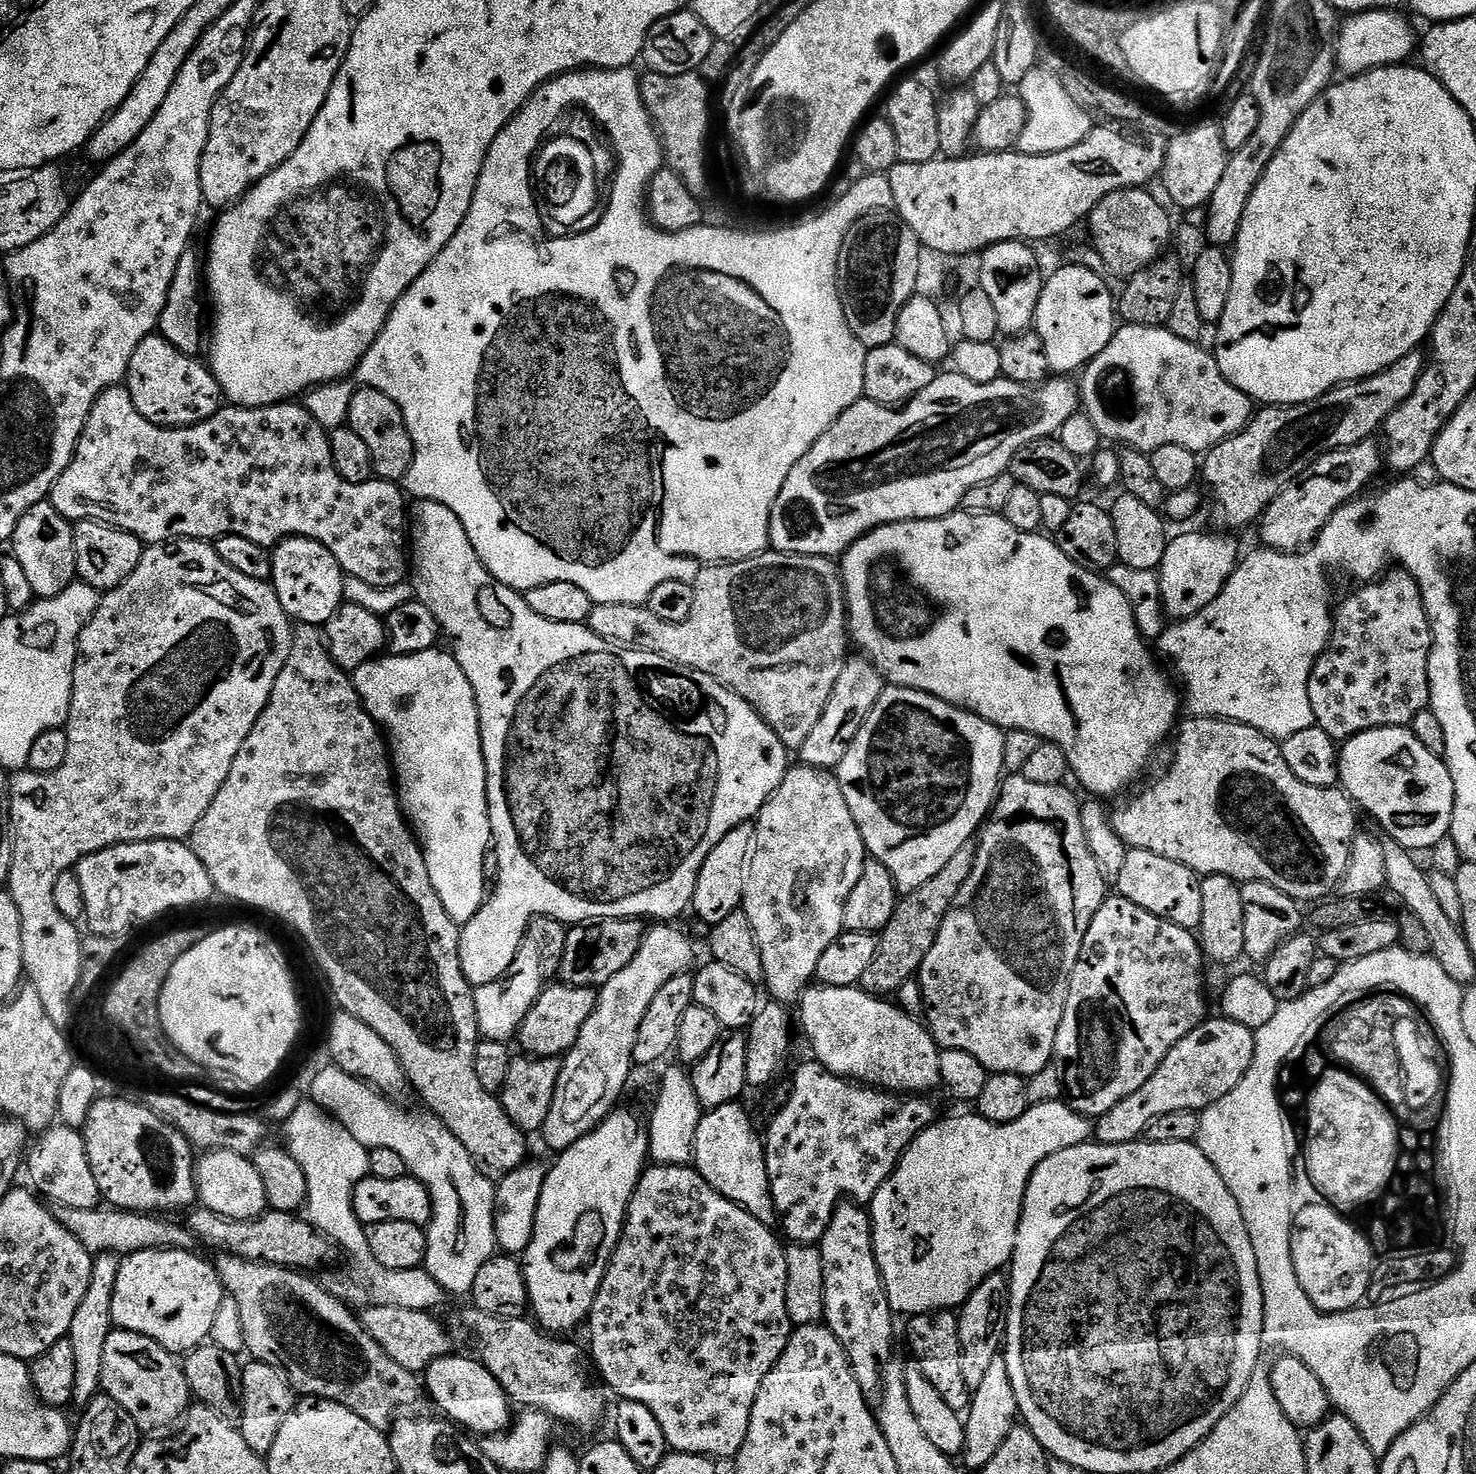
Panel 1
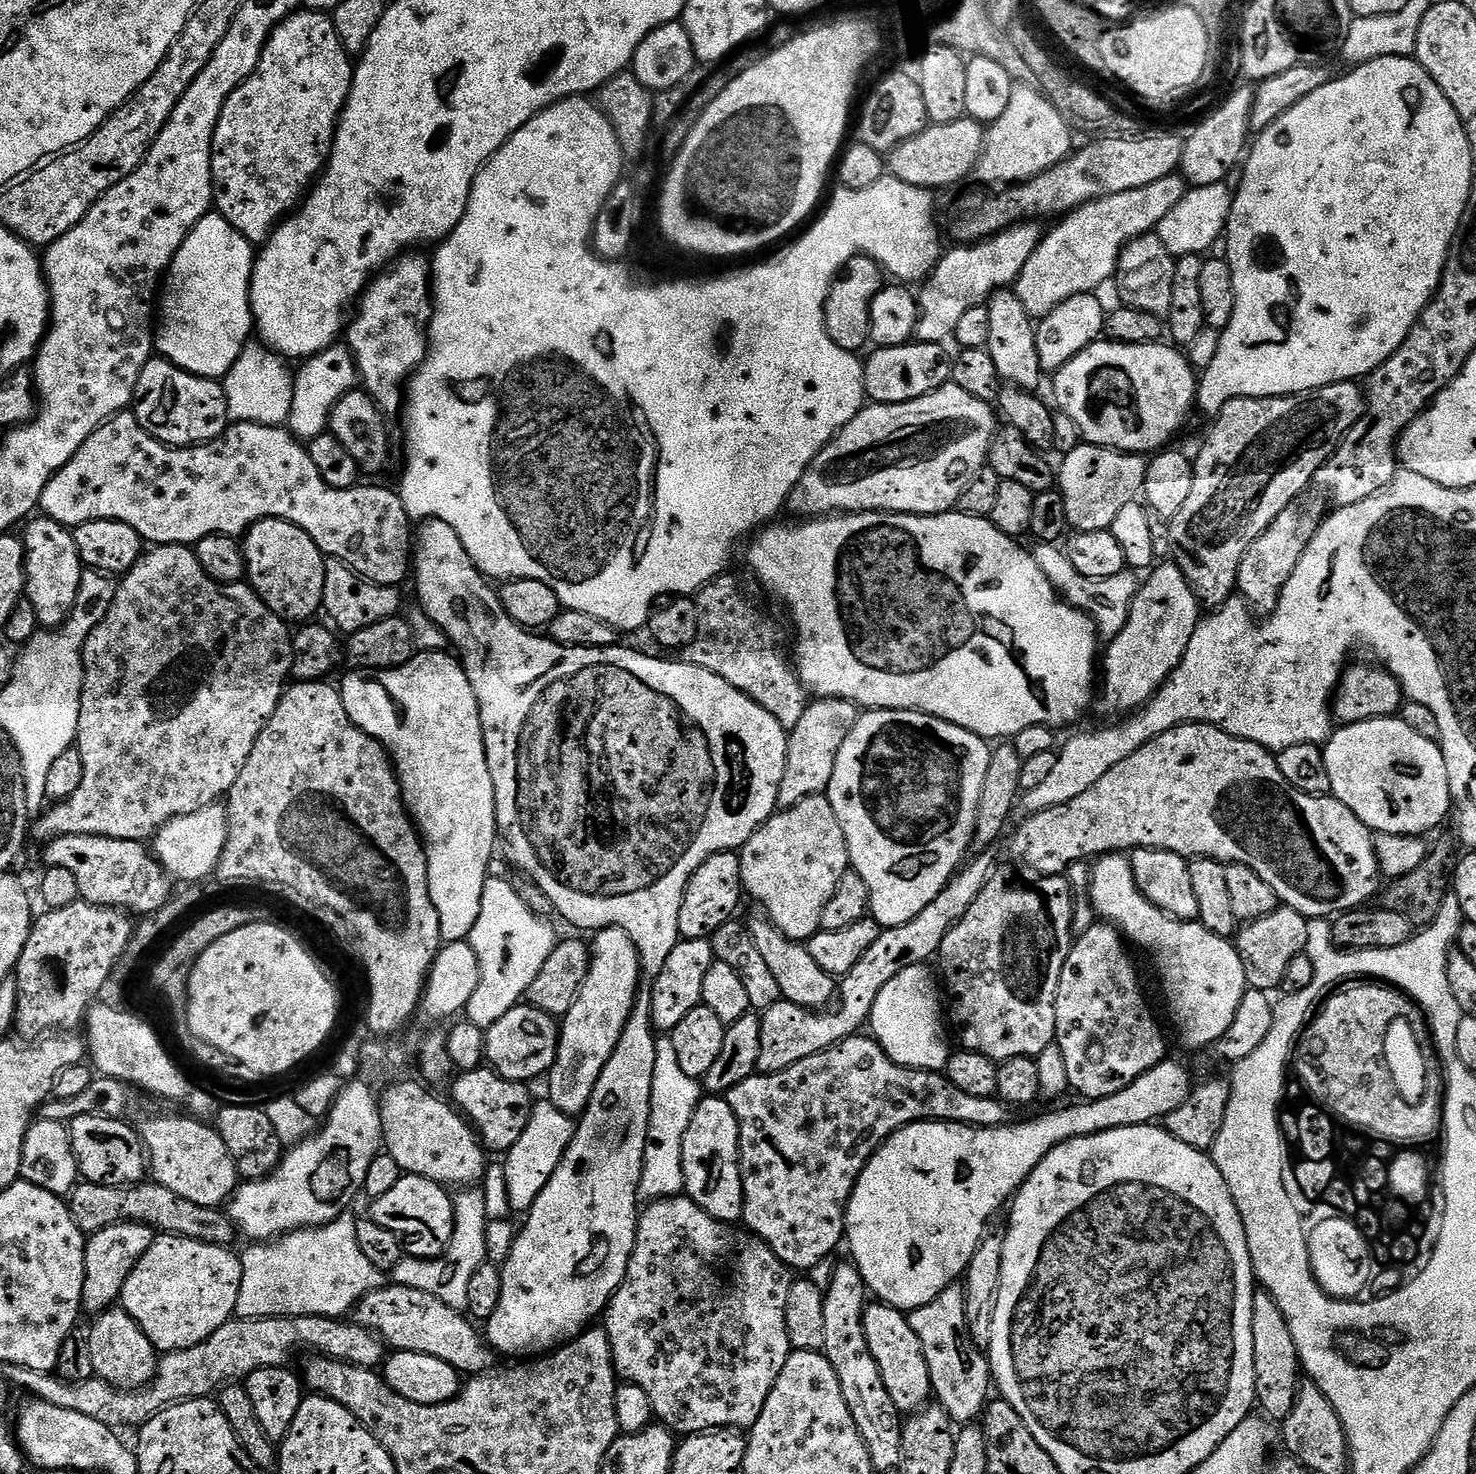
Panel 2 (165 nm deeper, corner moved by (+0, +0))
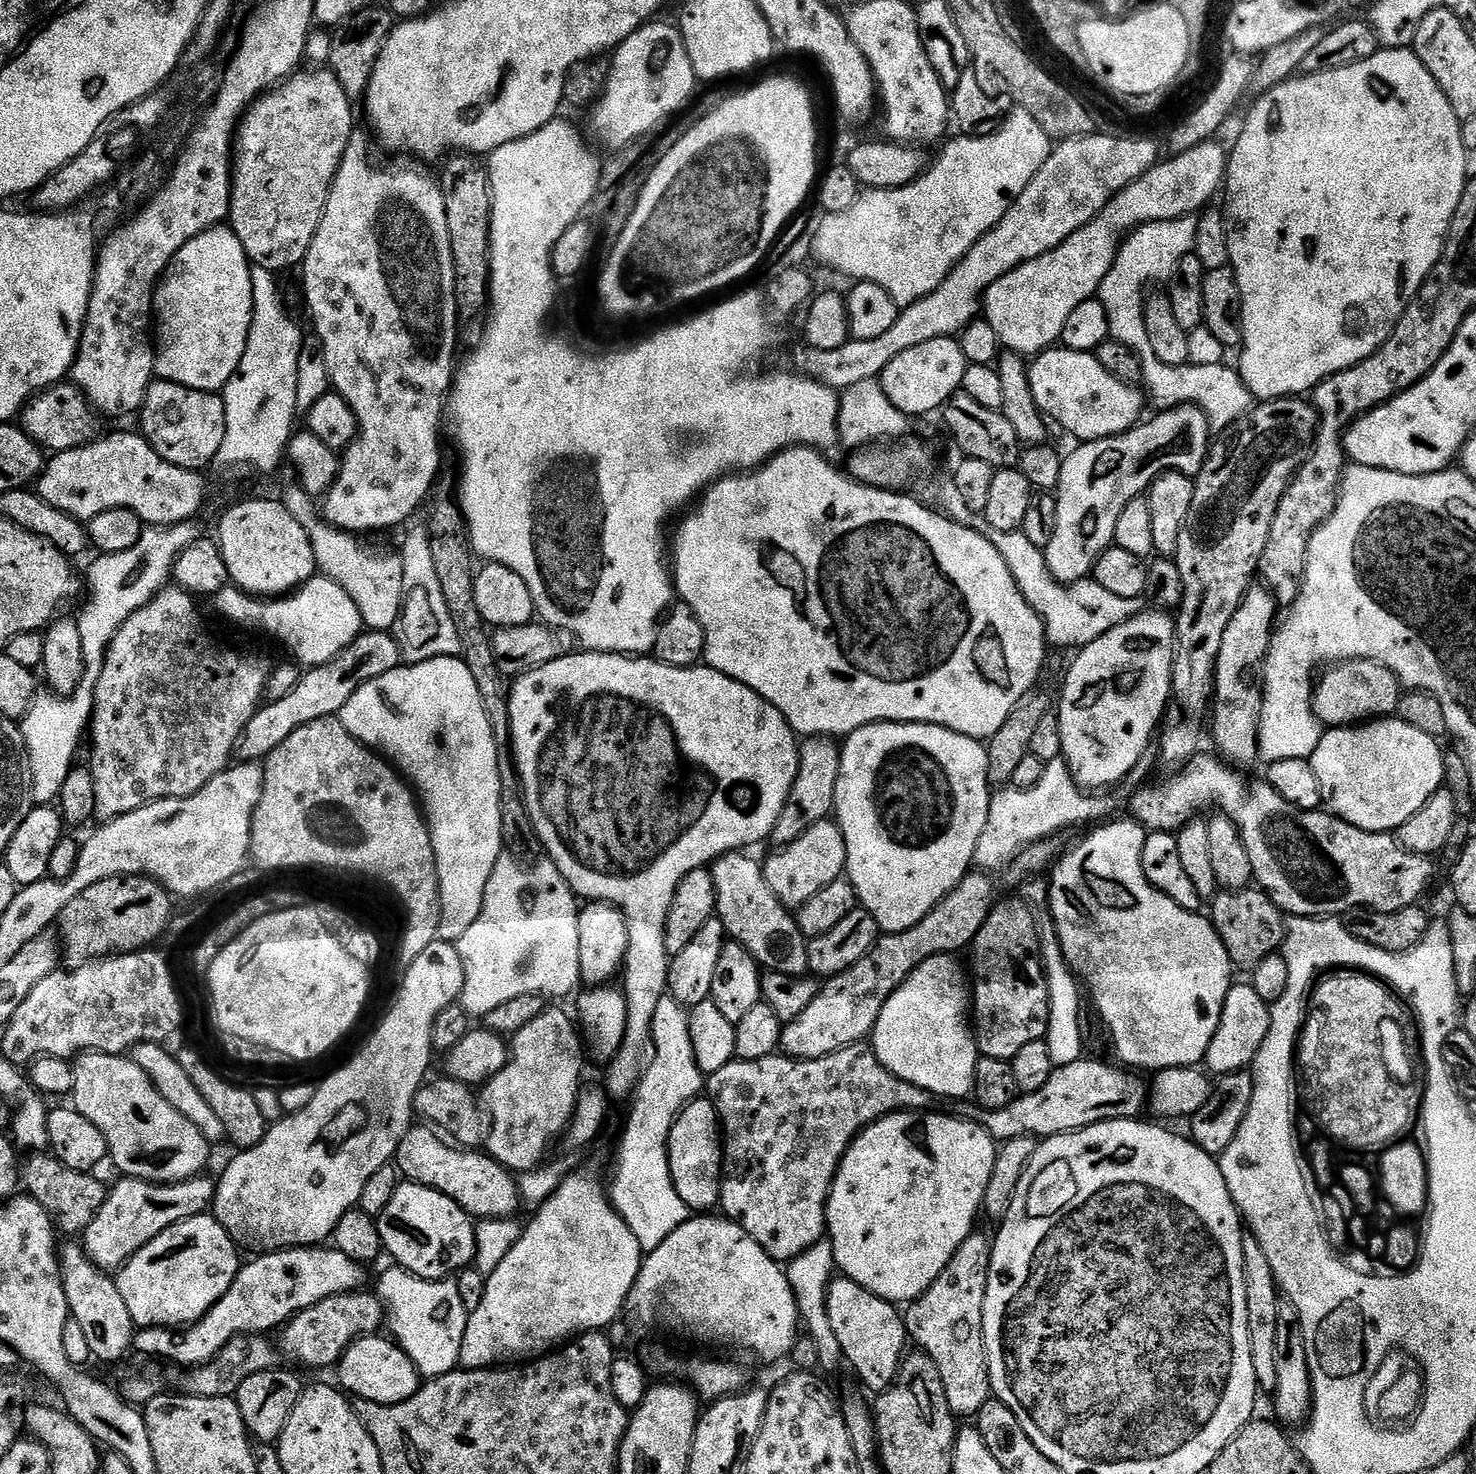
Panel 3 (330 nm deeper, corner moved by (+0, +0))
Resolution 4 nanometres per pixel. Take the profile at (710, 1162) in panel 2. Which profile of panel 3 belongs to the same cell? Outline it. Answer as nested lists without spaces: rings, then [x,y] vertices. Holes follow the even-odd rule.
[[[707,1098],[691,1100],[674,1122],[668,1139],[668,1165],[678,1198],[689,1210],[704,1214],[720,1203],[720,1179],[724,1176],[724,1145],[720,1119],[712,1101]]]

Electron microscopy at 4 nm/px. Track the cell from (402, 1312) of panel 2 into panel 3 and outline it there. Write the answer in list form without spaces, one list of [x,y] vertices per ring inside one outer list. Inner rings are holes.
[[[371,1291],[334,1294],[330,1298],[322,1298],[322,1302],[314,1302],[314,1306],[292,1317],[279,1333],[278,1348],[287,1359],[289,1356],[308,1368],[328,1368],[331,1364],[333,1367],[339,1365],[340,1357],[355,1340],[377,1335],[385,1324],[384,1306],[380,1303],[380,1297]]]

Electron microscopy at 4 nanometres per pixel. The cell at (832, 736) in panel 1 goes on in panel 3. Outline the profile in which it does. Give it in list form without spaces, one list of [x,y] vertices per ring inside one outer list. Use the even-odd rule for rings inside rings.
[[[809,736],[800,744],[800,761],[798,762],[798,778],[794,778],[794,786],[790,790],[790,798],[774,826],[770,840],[782,849],[790,842],[802,838],[810,826],[829,819],[836,807],[836,787],[840,773],[841,745],[827,736]]]

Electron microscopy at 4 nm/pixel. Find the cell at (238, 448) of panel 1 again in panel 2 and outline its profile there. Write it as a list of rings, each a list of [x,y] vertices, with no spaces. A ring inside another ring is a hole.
[[[125,410],[112,417],[111,420],[107,420],[98,430],[94,430],[94,434],[90,434],[90,438],[86,438],[86,442],[80,447],[78,454],[74,454],[74,458],[70,458],[70,462],[66,462],[66,466],[62,466],[62,470],[56,472],[55,478],[46,486],[46,490],[42,490],[39,511],[49,520],[58,522],[69,530],[74,530],[91,520],[126,522],[126,526],[134,526],[134,530],[138,530],[142,539],[152,546],[161,544],[195,546],[199,540],[210,534],[240,538],[258,522],[262,522],[266,518],[278,518],[306,530],[306,534],[310,534],[310,538],[314,538],[318,550],[324,553],[327,559],[340,560],[348,568],[352,568],[361,579],[371,584],[395,588],[402,585],[401,583],[407,576],[409,579],[410,569],[414,564],[414,524],[413,521],[409,520],[406,510],[402,506],[399,491],[392,489],[391,492],[388,488],[364,487],[357,486],[346,490],[331,488],[322,478],[322,474],[318,474],[318,466],[314,466],[314,458],[310,458],[307,447],[284,426],[255,424],[254,422],[232,422],[229,423],[228,429],[222,435],[214,438],[209,444],[193,444],[191,448],[172,448],[169,444],[163,444],[161,440],[153,438],[138,422],[135,412]]]

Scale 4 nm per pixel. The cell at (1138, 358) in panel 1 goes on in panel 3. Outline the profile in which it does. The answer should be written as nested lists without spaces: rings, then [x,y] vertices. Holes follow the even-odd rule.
[[[1053,346],[1027,367],[1030,391],[1040,411],[1052,424],[1061,423],[1065,433],[1069,437],[1077,436],[1077,441],[1101,440],[1129,432],[1145,415],[1145,393],[1110,374],[1092,352]]]

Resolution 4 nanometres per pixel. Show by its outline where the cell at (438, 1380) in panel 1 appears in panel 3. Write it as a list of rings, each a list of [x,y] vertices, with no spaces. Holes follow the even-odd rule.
[[[384,1334],[363,1336],[362,1339],[355,1340],[340,1357],[338,1371],[340,1371],[339,1387],[349,1397],[379,1404],[406,1402],[418,1391],[422,1383],[421,1374],[411,1358],[401,1350],[395,1340]]]

